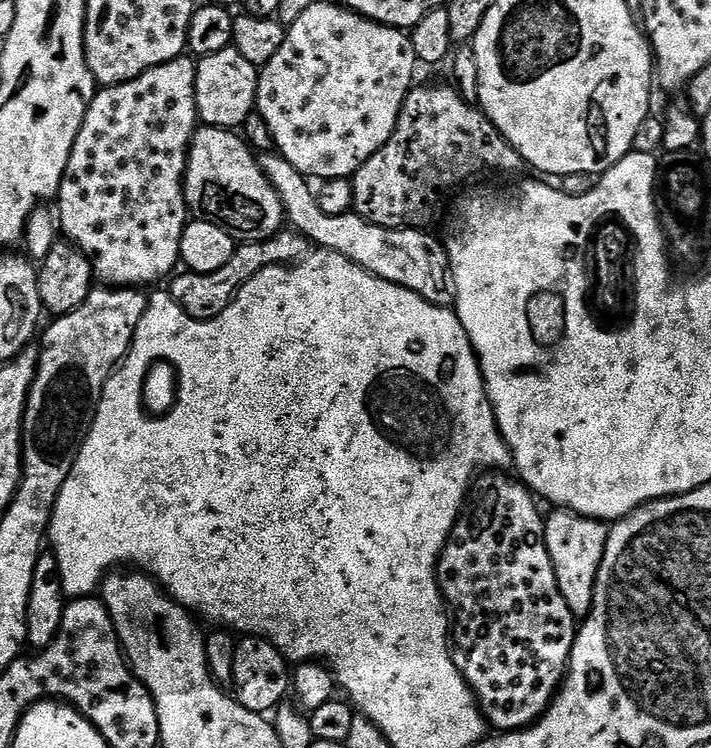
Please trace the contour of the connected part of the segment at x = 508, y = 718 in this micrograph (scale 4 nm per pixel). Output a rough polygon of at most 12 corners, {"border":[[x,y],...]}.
{"border":[[479,477],[436,580],[493,729],[556,698],[578,617],[537,497]]}

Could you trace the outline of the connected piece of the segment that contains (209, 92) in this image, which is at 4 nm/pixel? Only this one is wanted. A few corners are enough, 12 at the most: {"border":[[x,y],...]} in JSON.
{"border":[[235,47],[199,57],[196,115],[239,129],[260,73]]}

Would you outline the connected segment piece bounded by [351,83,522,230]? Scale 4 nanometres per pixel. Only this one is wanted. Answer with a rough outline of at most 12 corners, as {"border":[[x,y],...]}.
{"border":[[448,84],[413,87],[355,176],[370,223],[427,229],[520,155]]}

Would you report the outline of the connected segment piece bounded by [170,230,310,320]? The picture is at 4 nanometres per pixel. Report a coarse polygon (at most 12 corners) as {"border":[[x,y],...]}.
{"border":[[281,230],[210,274],[171,277],[174,302],[213,320],[254,274],[303,260],[307,237]]}

